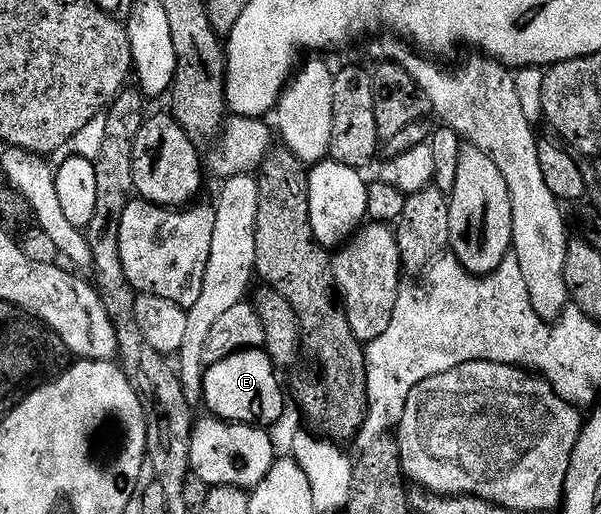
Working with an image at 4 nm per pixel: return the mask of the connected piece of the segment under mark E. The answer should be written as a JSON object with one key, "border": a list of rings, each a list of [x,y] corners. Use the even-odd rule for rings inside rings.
{"border":[[[249,349],[247,351],[236,351],[230,357],[225,359],[219,359],[216,363],[208,363],[204,373],[204,394],[202,396],[202,403],[205,403],[209,407],[211,414],[217,419],[223,419],[225,423],[246,423],[249,425],[255,425],[257,427],[263,427],[265,429],[271,428],[271,423],[276,423],[284,415],[284,395],[286,399],[286,391],[280,388],[280,379],[278,376],[278,368],[272,359],[268,356],[267,350],[264,349]]]}

